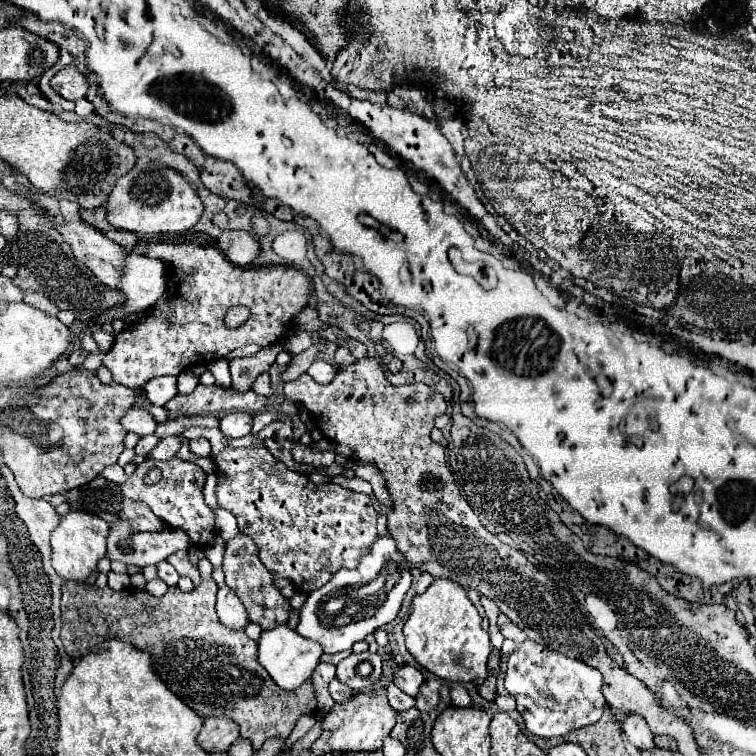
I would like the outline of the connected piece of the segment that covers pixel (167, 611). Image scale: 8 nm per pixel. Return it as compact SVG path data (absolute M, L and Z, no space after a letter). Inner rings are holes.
M201 578L201 584L191 592L181 592L177 586L169 588L169 592L161 598L151 596L145 590L121 590L113 592L111 588L97 586L79 586L79 582L69 580L63 584L61 610L63 610L63 630L61 640L69 654L69 658L79 660L93 646L95 636L119 638L133 644L139 650L145 650L153 656L155 670L161 680L169 686L173 694L177 694L193 712L199 716L223 716L239 724L241 738L249 738L255 750L263 746L269 738L289 738L301 716L311 716L317 712L317 696L313 682L303 682L297 690L281 690L269 678L267 670L257 662L257 642L247 638L243 630L233 630L221 624L215 614L215 594L217 584L213 578Z

